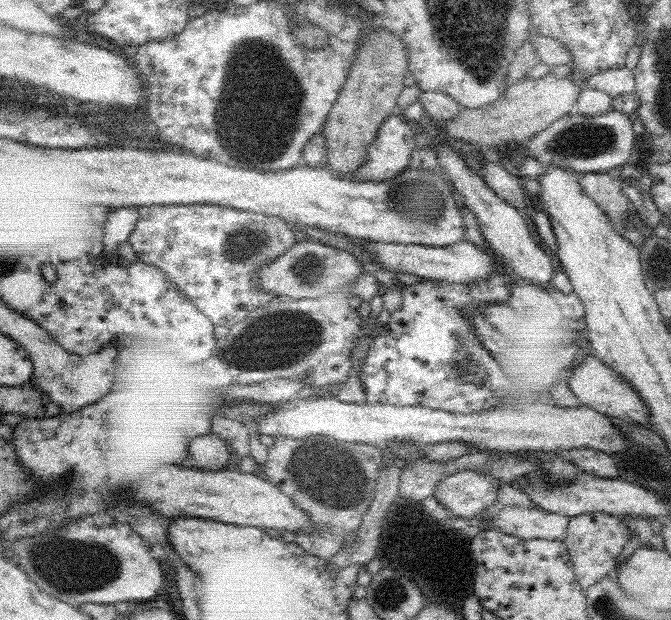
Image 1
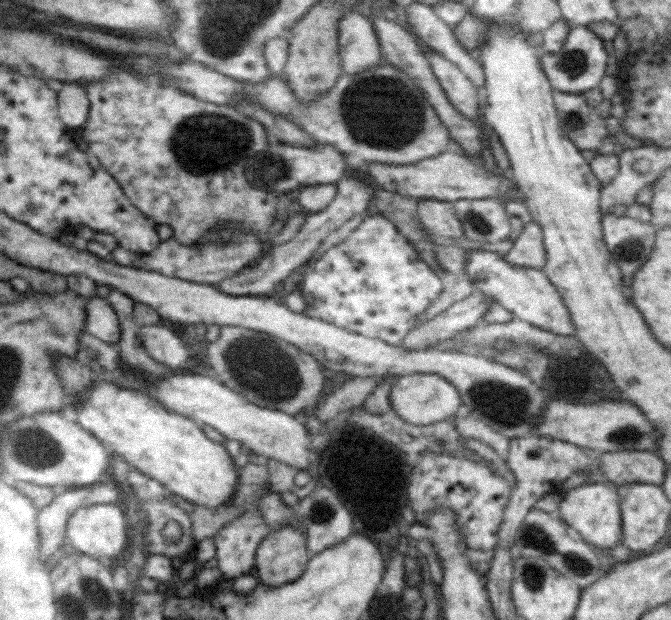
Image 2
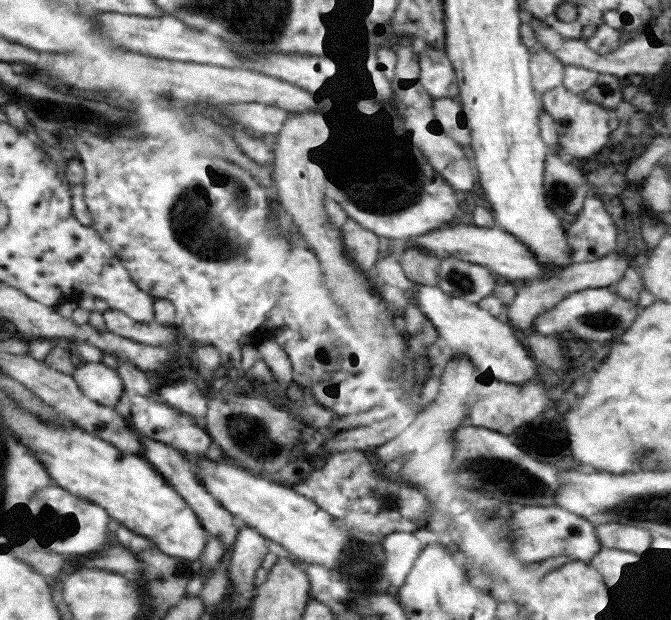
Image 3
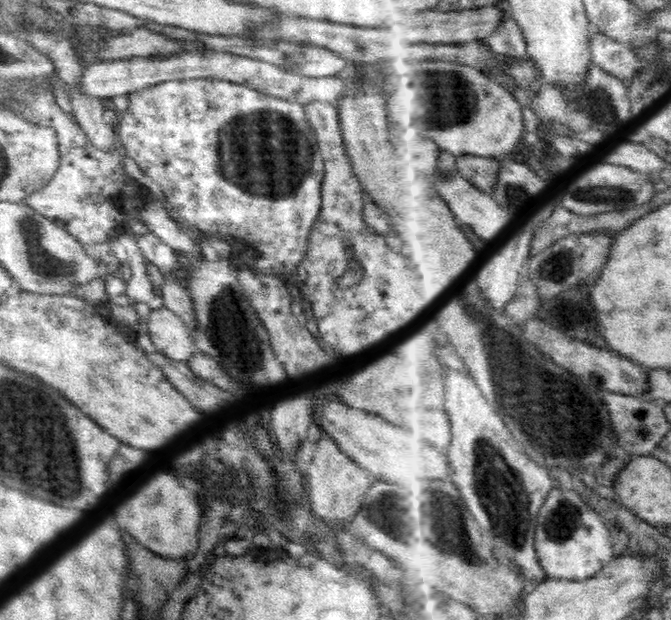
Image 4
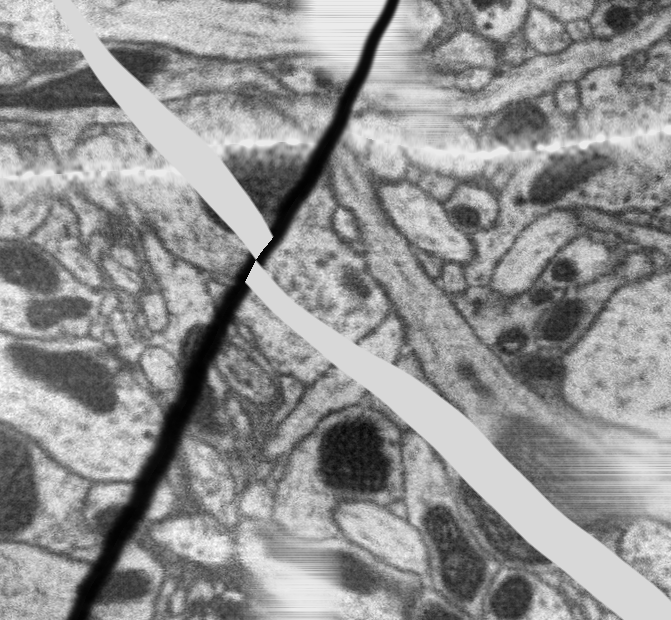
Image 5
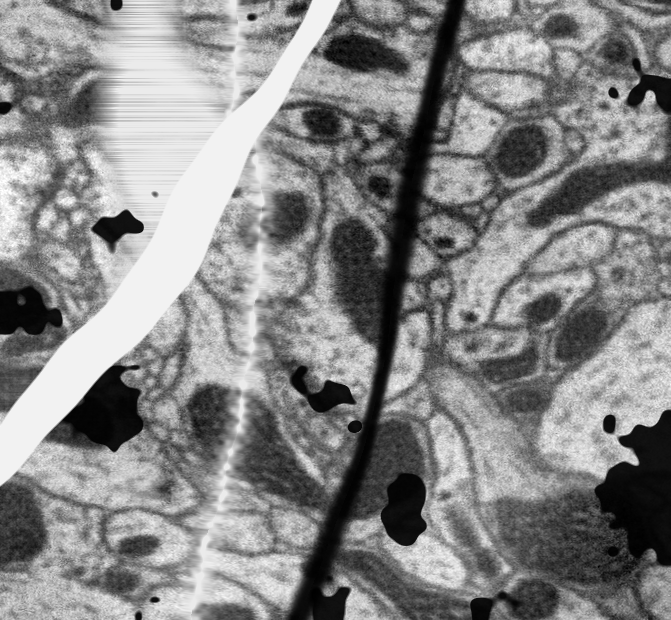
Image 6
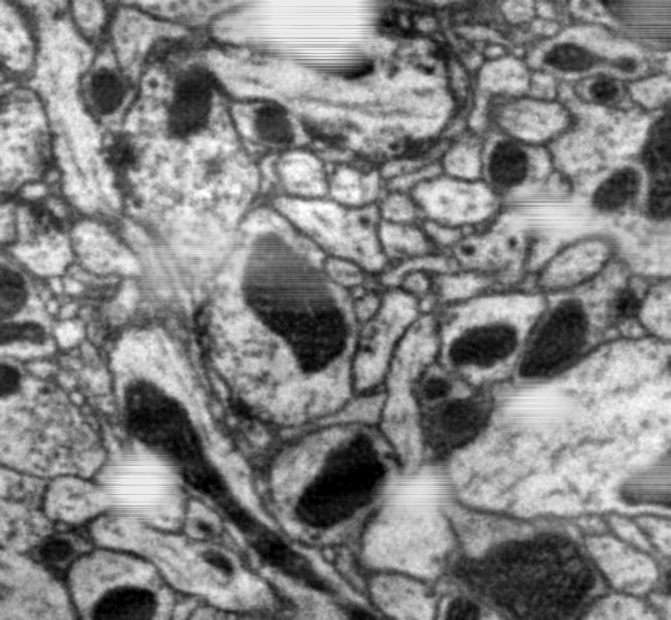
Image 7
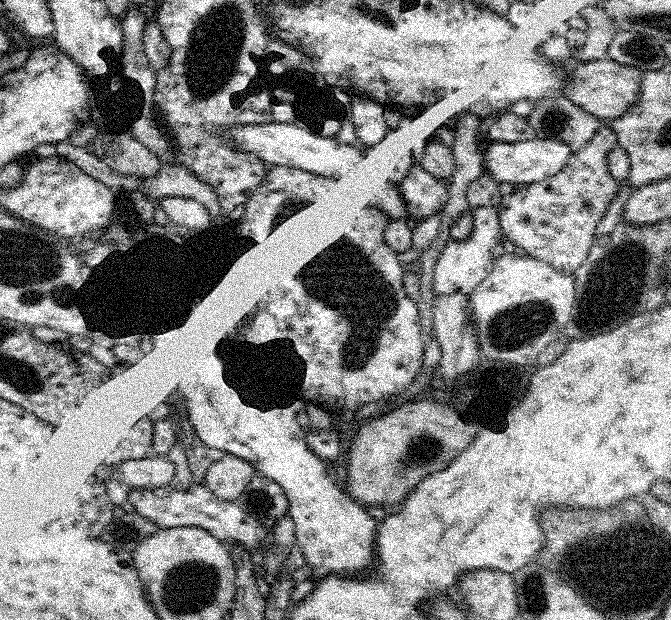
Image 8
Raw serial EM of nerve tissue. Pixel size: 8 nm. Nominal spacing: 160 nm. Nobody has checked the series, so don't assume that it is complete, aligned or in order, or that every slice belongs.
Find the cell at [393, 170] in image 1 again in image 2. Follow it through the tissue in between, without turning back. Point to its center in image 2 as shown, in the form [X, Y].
[360, 48]

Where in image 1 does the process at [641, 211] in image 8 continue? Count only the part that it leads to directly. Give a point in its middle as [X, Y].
[467, 493]

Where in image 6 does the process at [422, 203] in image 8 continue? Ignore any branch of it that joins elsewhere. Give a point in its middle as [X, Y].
[446, 235]

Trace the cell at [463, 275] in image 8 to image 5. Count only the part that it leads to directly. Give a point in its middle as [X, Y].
[344, 387]

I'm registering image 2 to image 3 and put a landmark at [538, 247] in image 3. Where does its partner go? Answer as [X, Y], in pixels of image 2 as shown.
[551, 175]

